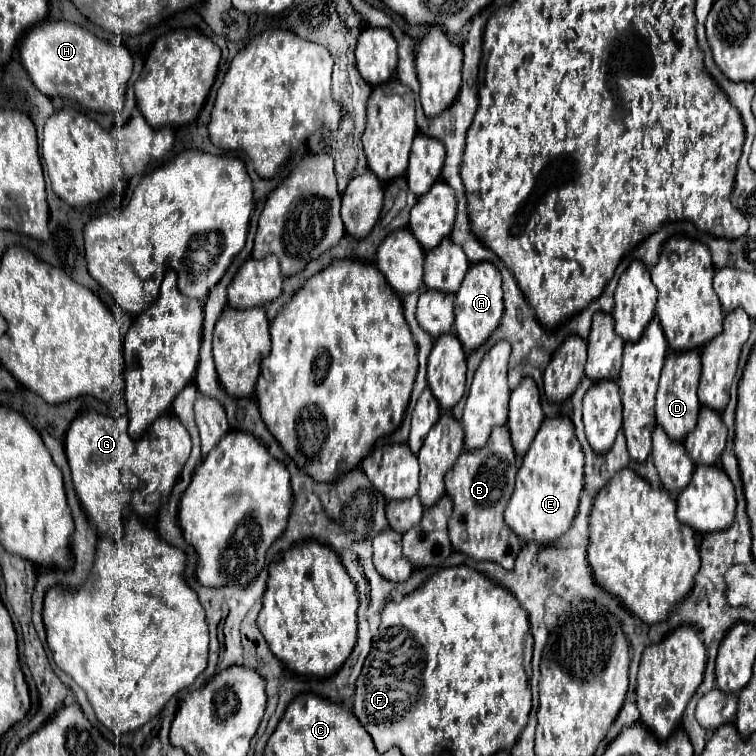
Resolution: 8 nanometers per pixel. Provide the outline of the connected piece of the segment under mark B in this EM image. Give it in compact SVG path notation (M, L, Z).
M496 427L488 443L470 453L464 451L454 467L446 473L444 485L446 495L454 503L454 511L448 523L450 541L456 551L466 553L476 561L494 561L504 569L512 569L516 555L520 551L520 539L504 523L504 509L514 491L516 477L516 455L510 443L510 433L506 427Z

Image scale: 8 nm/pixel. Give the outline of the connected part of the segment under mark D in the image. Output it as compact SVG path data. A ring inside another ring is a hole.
M696 349L682 351L682 353L670 353L666 357L658 395L656 395L656 421L674 441L682 443L686 433L694 431L694 425L698 421L698 413L700 413L700 401L696 395L698 379L700 379L700 353Z

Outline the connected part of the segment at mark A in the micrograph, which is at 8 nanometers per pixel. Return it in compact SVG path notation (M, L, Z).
M474 263L470 265L460 291L456 293L456 303L454 303L454 329L458 339L462 341L466 353L478 349L480 345L486 343L486 339L492 335L492 331L500 325L504 305L502 305L502 281L498 269L490 263Z

